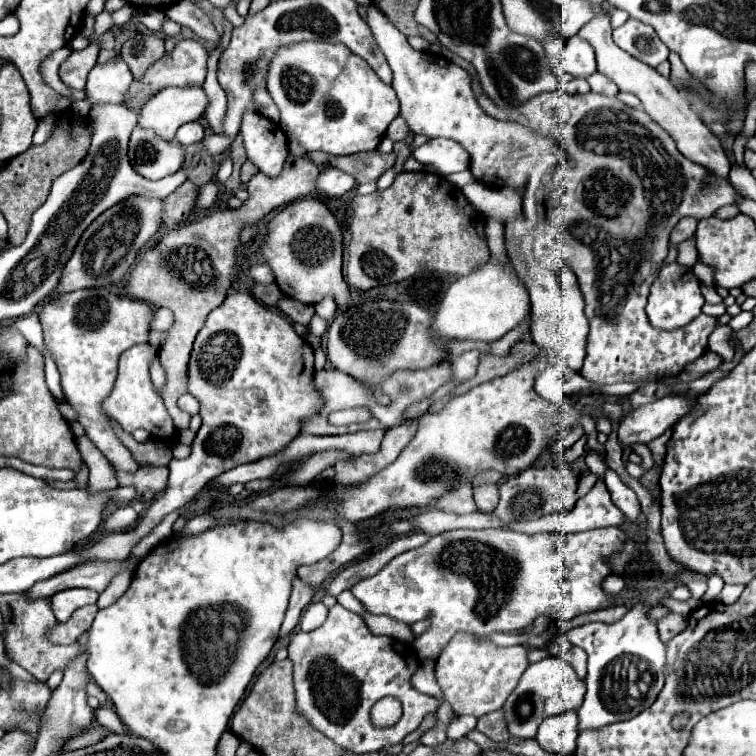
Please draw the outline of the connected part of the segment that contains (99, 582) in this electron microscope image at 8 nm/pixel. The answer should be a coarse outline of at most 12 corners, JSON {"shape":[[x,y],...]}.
{"shape":[[88,562],[56,578],[36,582],[28,598],[46,598],[68,588],[100,592],[118,574],[116,564]]}

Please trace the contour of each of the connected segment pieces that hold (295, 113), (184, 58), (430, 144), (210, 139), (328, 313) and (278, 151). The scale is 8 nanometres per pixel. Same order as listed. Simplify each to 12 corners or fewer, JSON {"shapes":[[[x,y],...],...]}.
{"shapes":[[[344,44],[270,62],[280,122],[308,150],[376,150],[390,84]],[[180,40],[132,80],[126,106],[140,110],[168,86],[202,86],[208,50]],[[432,138],[412,156],[440,176],[468,168],[468,152],[454,140]],[[206,136],[204,146],[212,154],[220,154],[233,142],[234,138]],[[332,298],[318,302],[316,314],[328,324],[334,320],[336,304]],[[244,114],[248,160],[268,178],[288,158],[284,130],[262,114]]]}

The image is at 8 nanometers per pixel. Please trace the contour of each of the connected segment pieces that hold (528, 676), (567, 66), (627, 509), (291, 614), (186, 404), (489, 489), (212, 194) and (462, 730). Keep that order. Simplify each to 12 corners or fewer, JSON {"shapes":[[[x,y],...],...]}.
{"shapes":[[[558,656],[534,662],[502,706],[518,740],[578,710],[584,682]],[[580,38],[566,40],[560,68],[588,78],[596,72],[592,46]],[[608,466],[604,474],[612,502],[634,522],[640,504]],[[300,578],[292,586],[280,638],[296,628],[312,590]],[[190,394],[178,398],[178,408],[190,416],[198,414],[198,402]],[[498,486],[474,488],[480,512],[492,512],[498,504]],[[216,180],[204,184],[196,208],[210,208],[218,196]],[[457,716],[447,737],[459,740],[476,727],[477,718]]]}

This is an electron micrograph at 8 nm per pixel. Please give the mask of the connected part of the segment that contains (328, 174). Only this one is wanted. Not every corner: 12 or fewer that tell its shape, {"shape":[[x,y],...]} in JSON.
{"shape":[[342,170],[318,176],[318,190],[338,198],[356,186],[356,178]]}

